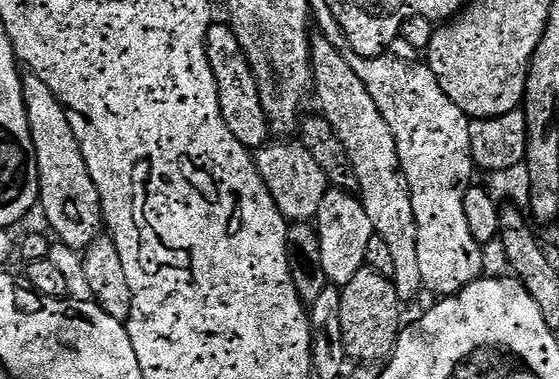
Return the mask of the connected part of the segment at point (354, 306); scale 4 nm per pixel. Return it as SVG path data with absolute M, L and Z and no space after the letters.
M361 268L352 282L341 285L342 306L340 320L344 322L344 346L347 357L354 362L385 361L398 343L398 333L404 327L402 308L404 302L396 294L393 279L373 272L371 268Z

